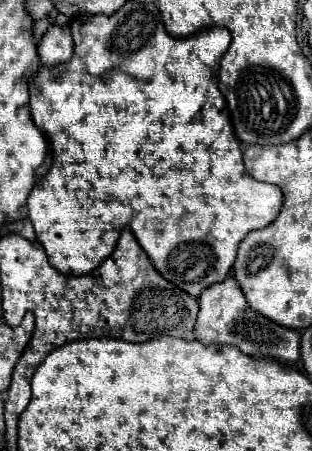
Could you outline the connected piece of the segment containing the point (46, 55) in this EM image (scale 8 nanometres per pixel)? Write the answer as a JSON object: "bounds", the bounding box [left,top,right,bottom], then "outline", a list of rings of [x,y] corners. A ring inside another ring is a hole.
{"bounds":[38,27,72,65],"outline":[[[52,27],[38,43],[42,65],[58,65],[72,57],[72,35],[68,27]]]}

